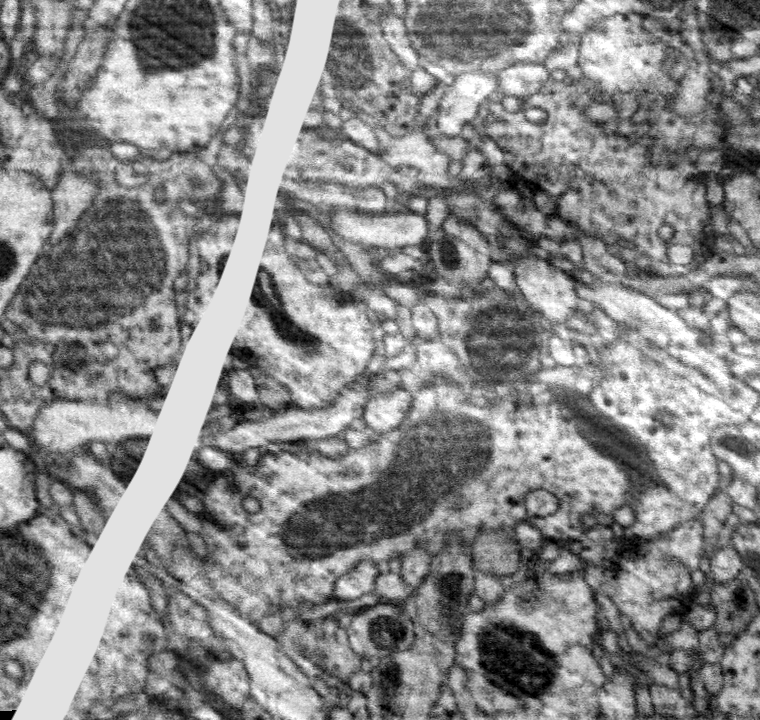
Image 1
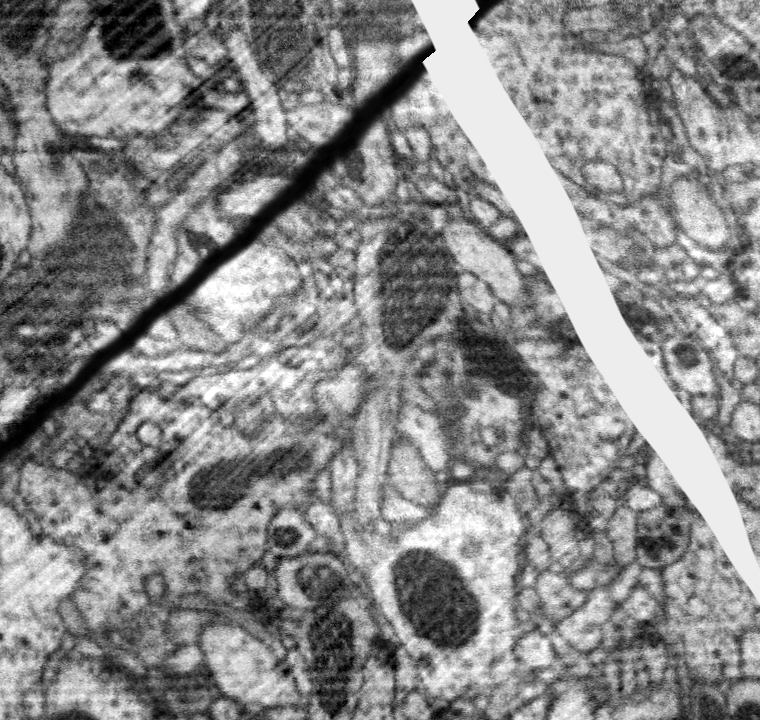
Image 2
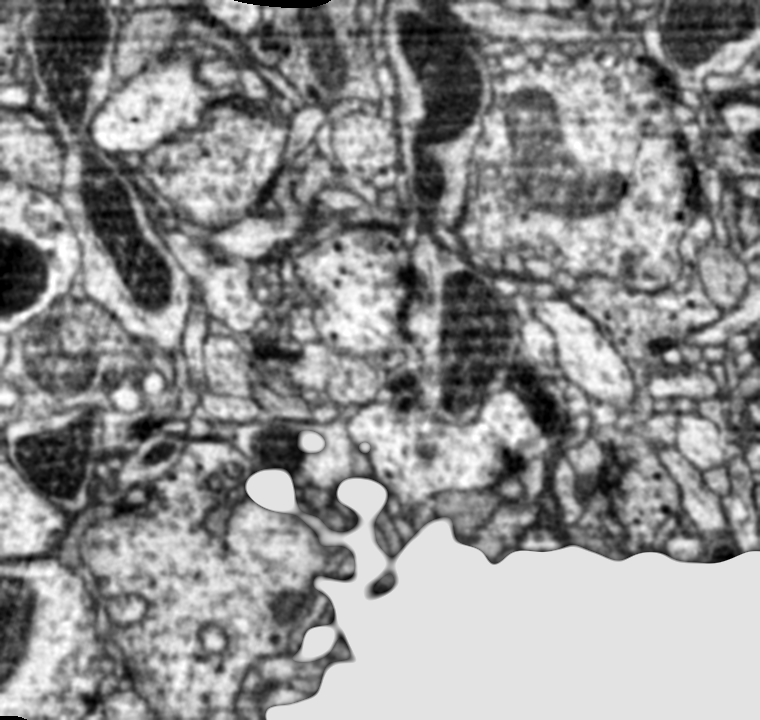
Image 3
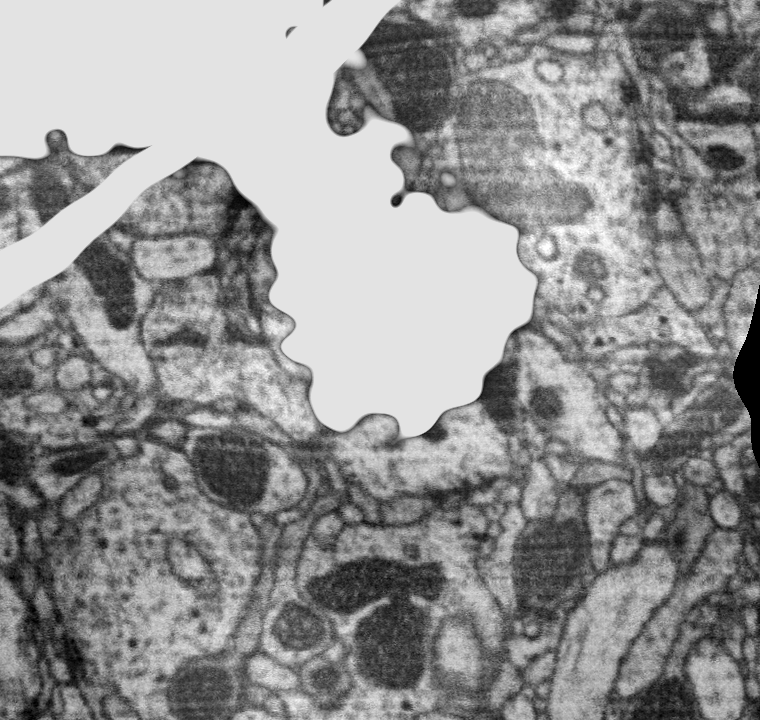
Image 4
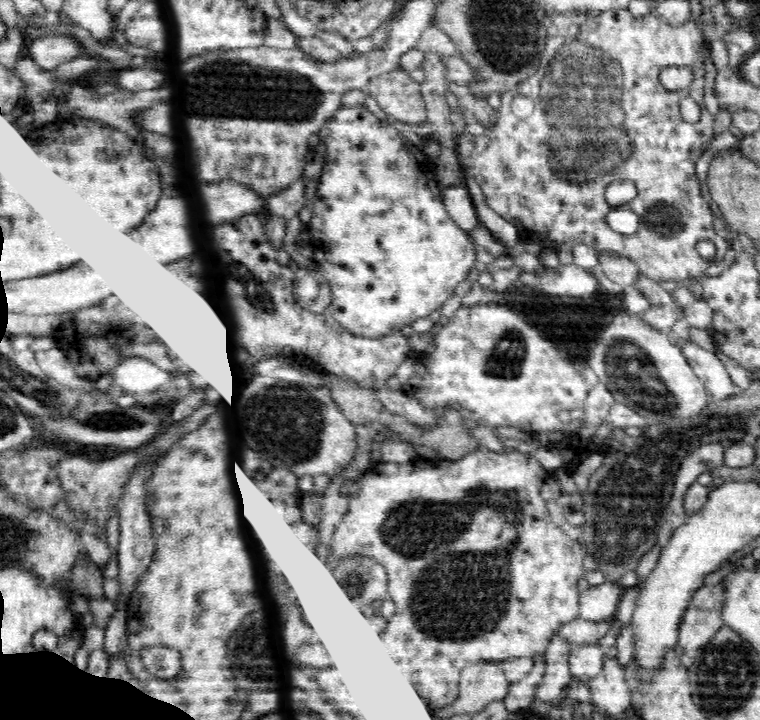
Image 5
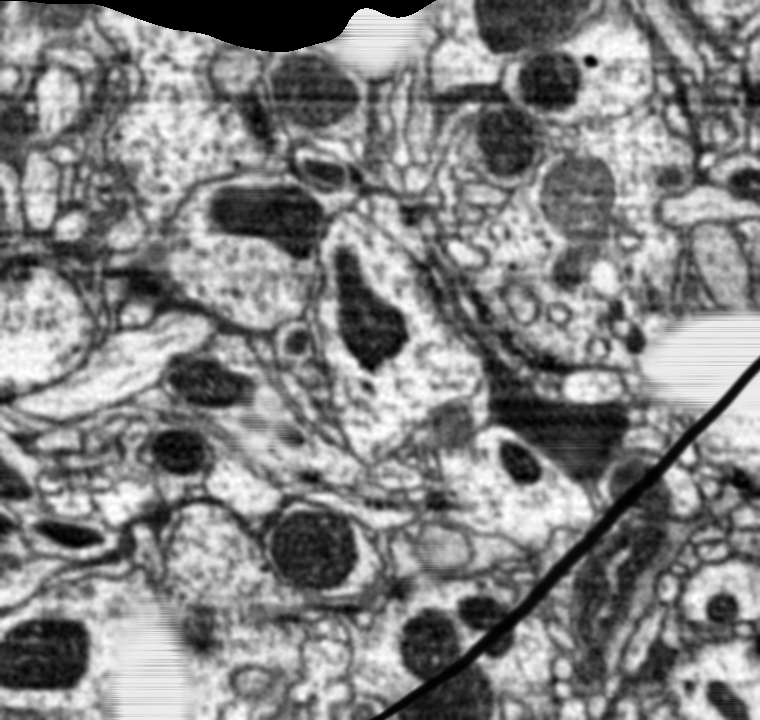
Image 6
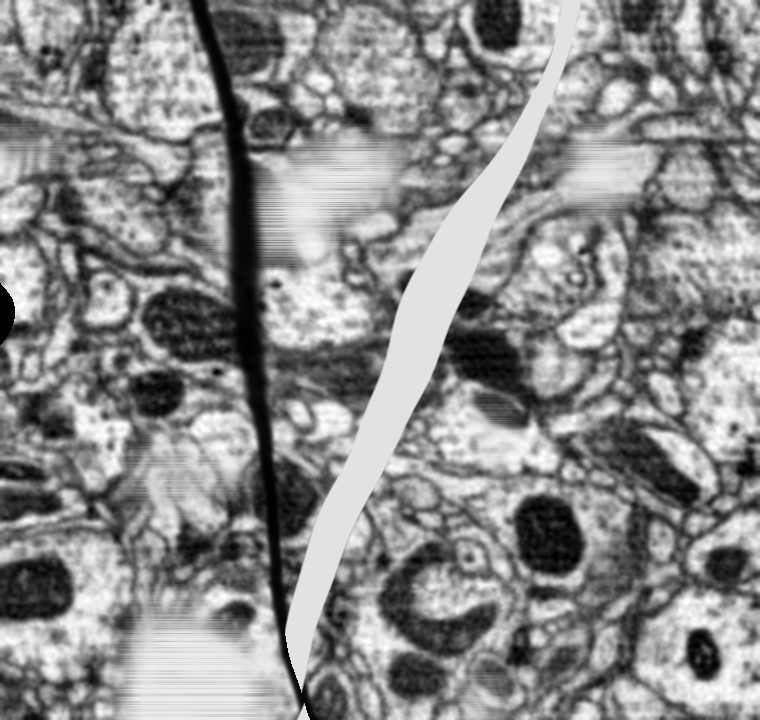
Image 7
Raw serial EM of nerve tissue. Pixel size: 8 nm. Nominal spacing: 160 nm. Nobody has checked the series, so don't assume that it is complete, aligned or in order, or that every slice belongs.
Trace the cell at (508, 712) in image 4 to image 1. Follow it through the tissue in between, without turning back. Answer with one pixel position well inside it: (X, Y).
(617, 703)

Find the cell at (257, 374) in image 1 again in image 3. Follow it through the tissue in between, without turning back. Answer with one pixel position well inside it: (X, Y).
(290, 408)

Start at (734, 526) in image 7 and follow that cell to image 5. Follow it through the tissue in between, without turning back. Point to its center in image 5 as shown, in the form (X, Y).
(737, 511)

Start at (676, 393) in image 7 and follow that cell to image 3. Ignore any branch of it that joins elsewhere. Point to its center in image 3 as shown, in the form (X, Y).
(698, 439)

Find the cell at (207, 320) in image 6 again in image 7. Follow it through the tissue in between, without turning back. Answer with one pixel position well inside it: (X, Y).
(111, 300)

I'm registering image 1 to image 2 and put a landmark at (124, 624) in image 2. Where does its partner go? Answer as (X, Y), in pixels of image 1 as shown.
(194, 671)

